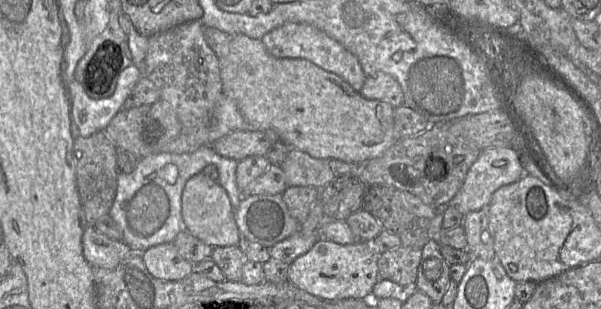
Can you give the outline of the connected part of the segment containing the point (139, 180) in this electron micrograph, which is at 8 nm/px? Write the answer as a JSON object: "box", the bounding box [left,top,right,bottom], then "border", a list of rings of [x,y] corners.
{"box":[108,146,243,253],"border":[[[202,146],[191,153],[162,152],[141,158],[133,172],[118,175],[116,196],[108,215],[122,230],[122,241],[132,252],[143,253],[150,247],[173,242],[183,230],[181,197],[184,186],[190,177],[202,172],[207,165],[217,167],[217,183],[227,192],[232,208],[238,208],[243,196],[236,183],[237,163],[217,154],[212,146]]]}

